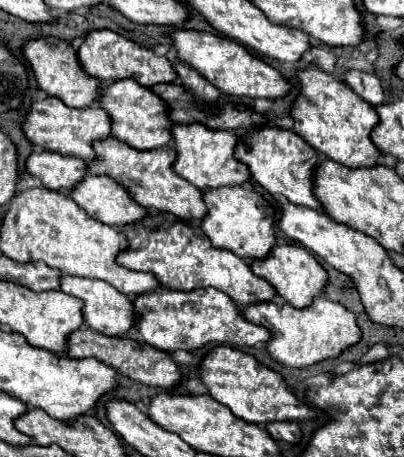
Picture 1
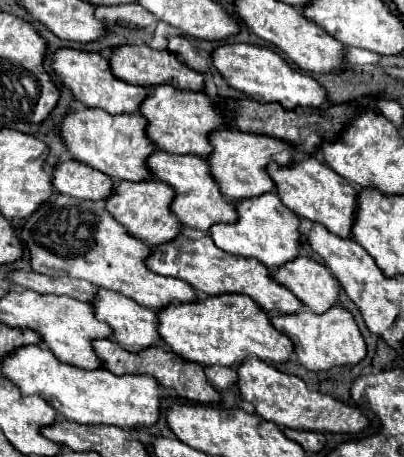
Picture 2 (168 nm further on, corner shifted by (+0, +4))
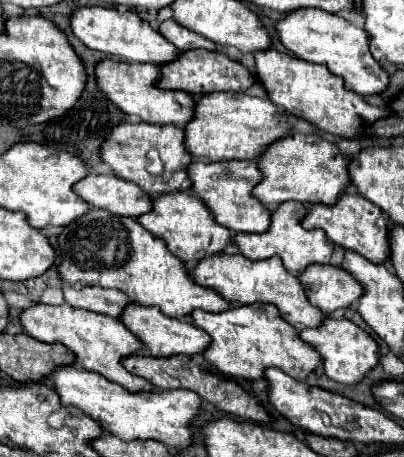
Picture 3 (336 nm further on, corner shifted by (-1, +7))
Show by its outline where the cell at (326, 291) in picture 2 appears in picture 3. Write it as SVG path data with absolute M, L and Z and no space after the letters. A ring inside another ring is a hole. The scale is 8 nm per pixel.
M308 265L298 275L298 281L306 287L308 301L324 315L330 315L340 307L348 307L362 293L360 283L348 271L334 265Z

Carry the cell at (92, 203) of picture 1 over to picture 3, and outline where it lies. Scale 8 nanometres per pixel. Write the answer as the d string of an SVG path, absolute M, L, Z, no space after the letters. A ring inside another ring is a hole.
M172 191L172 193L162 193L158 197L152 197L152 209L148 213L142 213L140 219L136 221L144 229L148 229L154 237L162 239L166 247L184 263L220 253L232 241L232 233L226 227L218 225L212 219L212 215L208 215L206 205L198 201L196 195L188 195L186 191Z

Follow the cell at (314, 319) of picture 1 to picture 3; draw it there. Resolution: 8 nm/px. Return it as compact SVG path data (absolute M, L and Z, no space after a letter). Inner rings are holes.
M326 317L322 321L322 325L306 327L302 331L298 331L298 335L304 343L308 343L310 347L314 347L320 353L322 369L334 381L350 383L350 385L358 383L364 377L364 373L370 371L378 363L378 359L376 359L376 351L378 351L376 341L366 331L362 331L358 325L354 325L348 319L330 319L330 317Z

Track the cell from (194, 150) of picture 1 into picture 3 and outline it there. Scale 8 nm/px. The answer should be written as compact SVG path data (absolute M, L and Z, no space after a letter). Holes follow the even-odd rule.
M288 113L285 114L289 116L289 121L293 124L292 133L291 135L286 135L286 137L282 137L282 139L278 139L278 141L274 141L274 143L270 143L270 145L266 145L266 149L264 149L264 151L262 151L262 153L260 153L258 157L256 157L256 167L258 167L258 171L262 173L262 179L260 179L260 181L258 181L256 185L254 185L254 189L252 189L252 195L254 195L254 197L256 197L256 199L258 199L258 201L260 201L260 203L262 203L264 207L266 207L266 209L274 209L274 207L276 207L278 203L282 203L282 201L290 201L290 199L294 199L294 201L300 201L300 203L328 203L328 205L330 205L330 203L336 203L336 199L338 199L340 191L344 193L344 191L346 191L346 187L348 187L348 183L350 183L350 177L348 177L348 169L346 169L346 167L348 167L348 163L350 163L350 157L344 157L344 155L340 153L338 145L336 145L336 143L334 143L332 139L330 139L330 135L326 135L326 133L319 133L318 130L312 124L308 123L307 121L304 121L304 119L300 119L298 117L292 117L292 115L288 115Z

